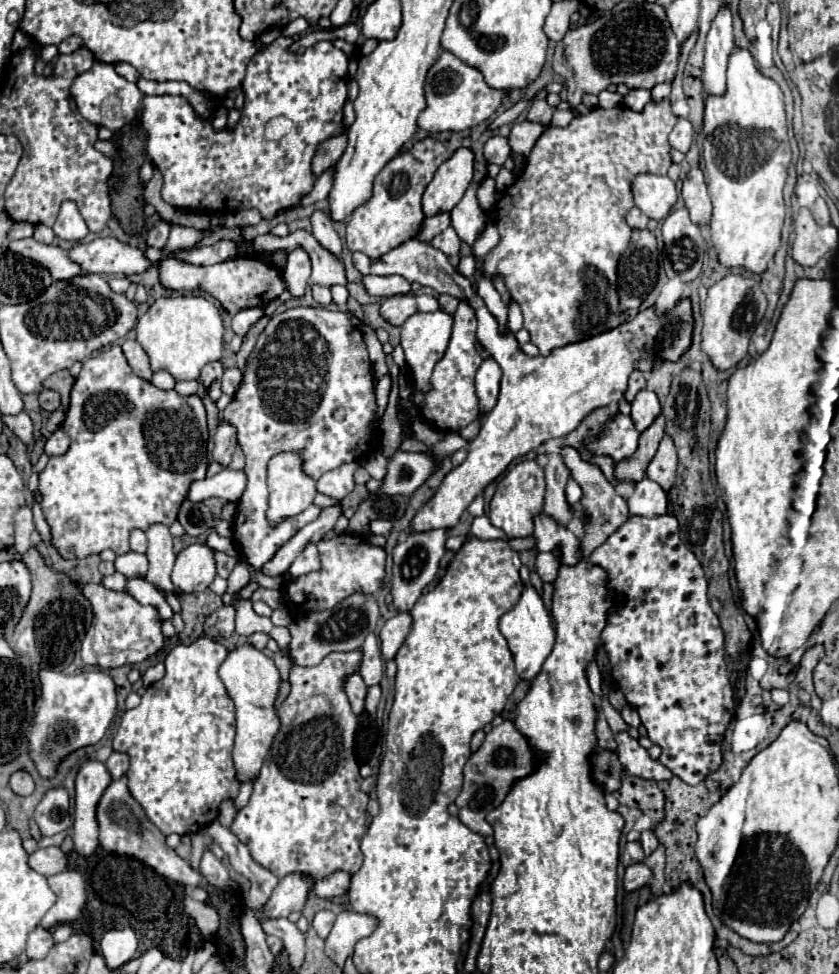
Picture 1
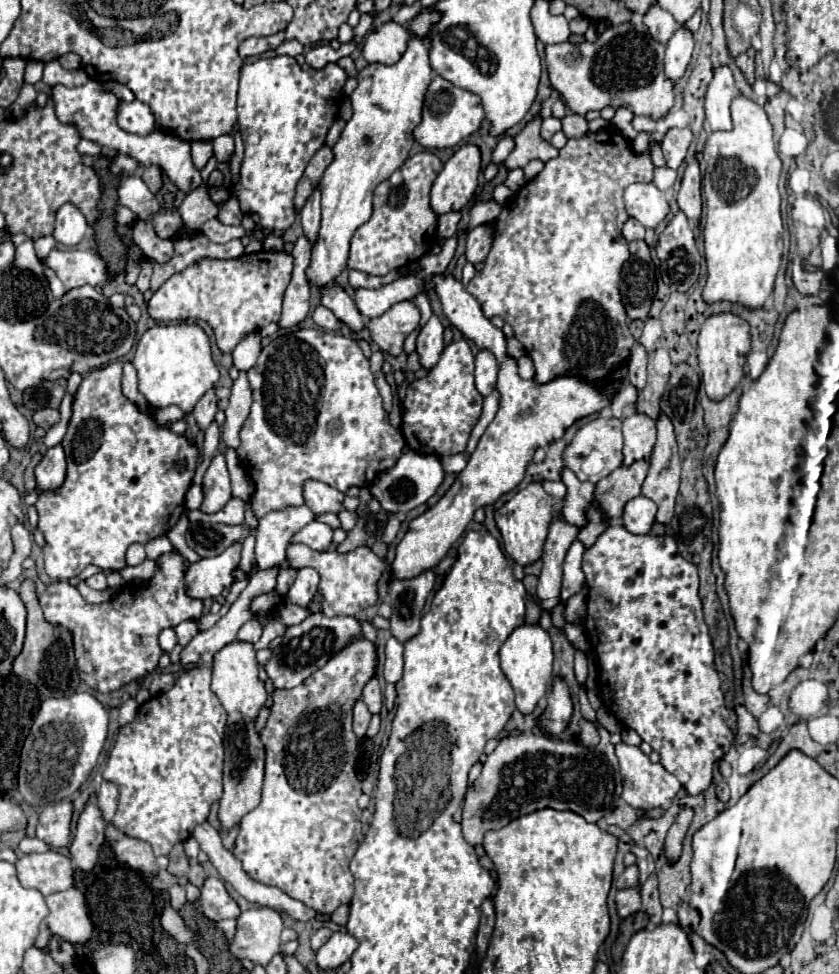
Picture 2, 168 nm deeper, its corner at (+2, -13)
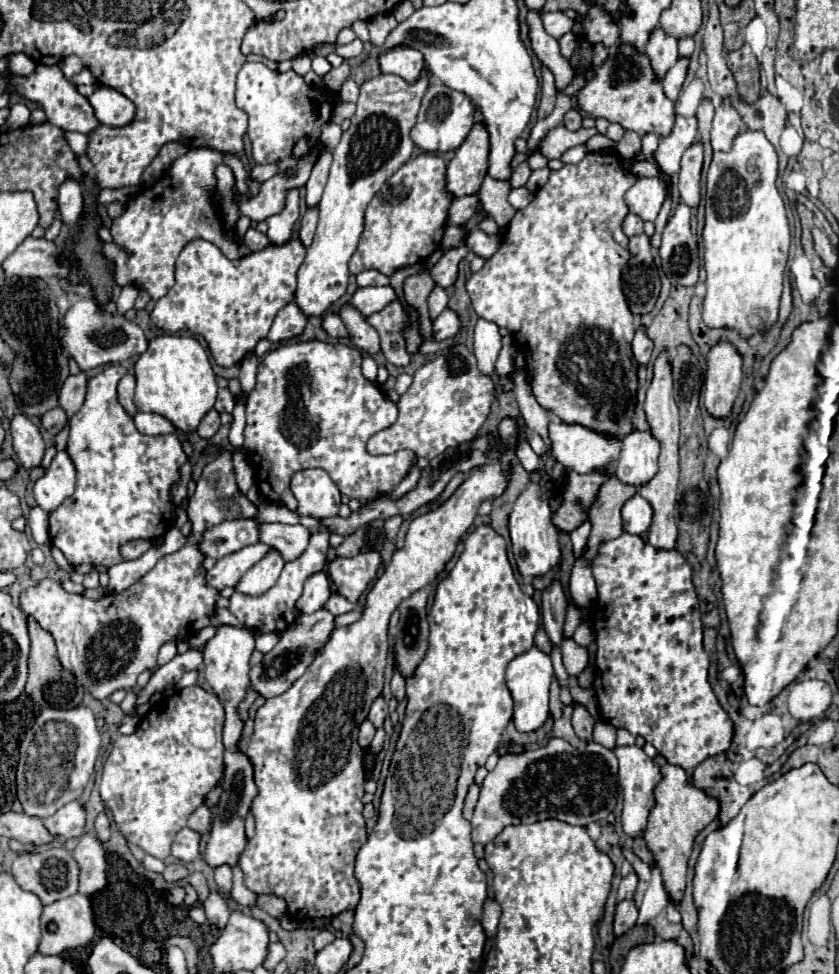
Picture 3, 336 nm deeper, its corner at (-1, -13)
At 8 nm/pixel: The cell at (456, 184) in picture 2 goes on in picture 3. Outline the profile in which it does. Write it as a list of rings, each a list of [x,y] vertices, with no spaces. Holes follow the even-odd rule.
[[[476,122],[464,144],[456,150],[456,156],[448,164],[446,188],[454,198],[480,190],[480,184],[488,172],[488,138],[490,134],[486,126],[482,122]]]

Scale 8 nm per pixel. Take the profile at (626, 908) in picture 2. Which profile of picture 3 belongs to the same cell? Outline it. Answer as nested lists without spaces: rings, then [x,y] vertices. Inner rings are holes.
[[[632,900],[618,902],[616,914],[614,914],[614,934],[616,936],[626,934],[636,924],[636,918],[638,918],[638,910]]]

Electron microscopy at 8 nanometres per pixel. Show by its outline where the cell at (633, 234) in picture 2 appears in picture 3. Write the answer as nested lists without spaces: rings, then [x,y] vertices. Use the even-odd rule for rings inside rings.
[[[628,214],[624,218],[624,224],[622,224],[622,230],[626,236],[636,236],[636,234],[642,234],[642,218],[636,216],[636,214]]]

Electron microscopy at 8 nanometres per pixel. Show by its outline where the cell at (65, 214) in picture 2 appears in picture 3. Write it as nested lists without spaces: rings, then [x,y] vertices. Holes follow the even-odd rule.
[[[66,178],[60,184],[60,192],[58,192],[58,208],[62,214],[62,220],[66,224],[76,224],[82,212],[82,186],[78,184],[78,180],[74,178]]]

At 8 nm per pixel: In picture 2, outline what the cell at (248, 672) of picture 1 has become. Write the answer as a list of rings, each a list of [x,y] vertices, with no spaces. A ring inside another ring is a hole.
[[[231,642],[221,652],[217,652],[213,662],[213,682],[211,690],[221,700],[223,708],[227,710],[227,730],[225,730],[225,768],[223,768],[223,798],[219,802],[219,820],[223,830],[241,822],[249,810],[259,804],[261,786],[263,786],[263,770],[265,770],[265,746],[261,736],[255,730],[255,718],[259,710],[265,706],[267,688],[265,682],[259,678],[259,664],[255,660],[253,644],[249,642]]]

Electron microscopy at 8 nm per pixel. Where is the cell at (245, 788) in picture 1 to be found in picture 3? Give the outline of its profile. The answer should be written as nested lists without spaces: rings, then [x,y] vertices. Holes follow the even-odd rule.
[[[216,868],[214,870],[214,880],[218,884],[218,892],[224,898],[230,898],[230,890],[232,890],[232,868]]]

